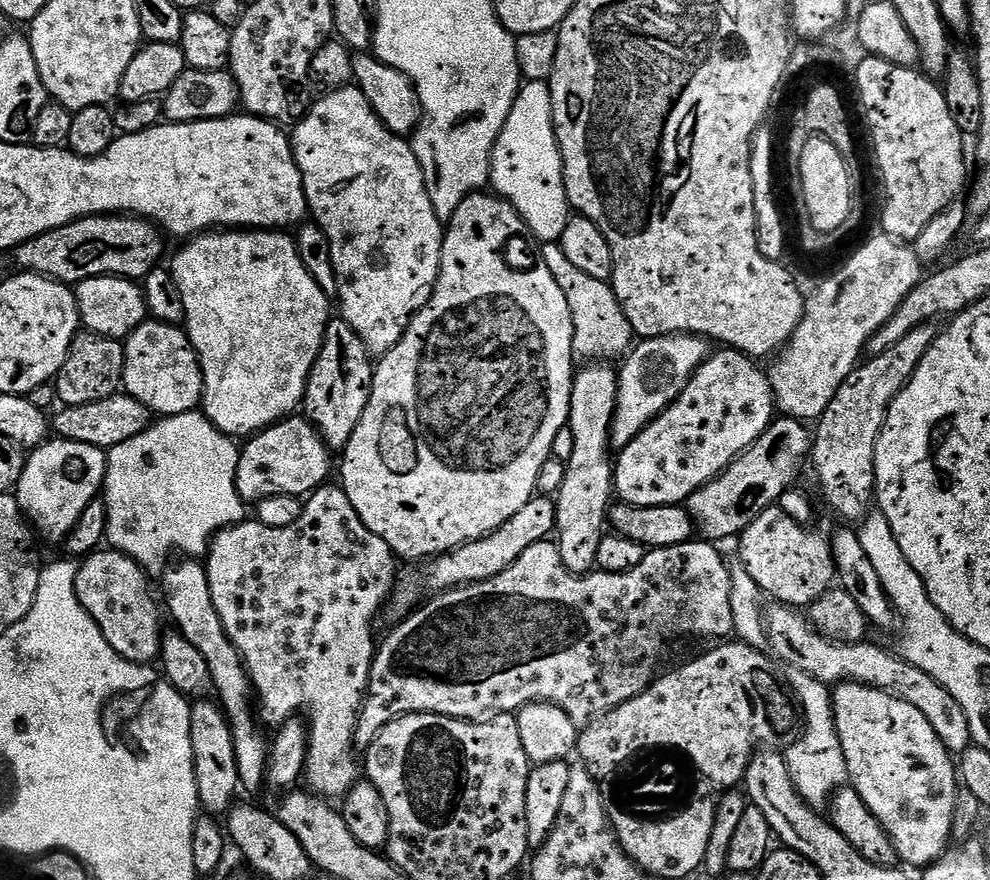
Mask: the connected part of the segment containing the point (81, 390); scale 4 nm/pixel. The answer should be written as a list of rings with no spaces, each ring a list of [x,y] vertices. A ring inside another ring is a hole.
[[[87,330],[77,332],[72,340],[70,350],[66,354],[66,362],[54,381],[56,399],[64,406],[86,406],[90,402],[102,402],[102,398],[110,398],[121,391],[124,383],[124,344],[114,338],[99,336]]]

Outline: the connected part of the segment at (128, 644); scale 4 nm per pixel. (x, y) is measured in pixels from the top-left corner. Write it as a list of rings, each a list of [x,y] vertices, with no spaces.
[[[97,550],[91,556],[85,556],[79,561],[80,569],[74,589],[77,591],[78,601],[81,602],[87,614],[98,624],[103,638],[119,656],[126,658],[135,664],[151,665],[160,655],[160,612],[162,616],[162,604],[157,593],[148,589],[149,573],[141,568],[136,560],[131,560],[122,552],[115,550]]]

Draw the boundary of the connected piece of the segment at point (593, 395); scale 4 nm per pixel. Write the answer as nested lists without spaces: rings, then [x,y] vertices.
[[[594,362],[575,373],[570,394],[570,410],[566,427],[574,434],[574,454],[566,461],[560,493],[555,493],[556,531],[554,543],[566,562],[566,570],[584,576],[596,568],[598,542],[606,535],[610,505],[614,500],[614,460],[608,454],[612,418],[620,378],[608,362]]]

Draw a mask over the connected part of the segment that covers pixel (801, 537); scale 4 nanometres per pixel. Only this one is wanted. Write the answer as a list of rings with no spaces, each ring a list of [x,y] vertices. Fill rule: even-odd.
[[[773,506],[758,514],[747,530],[740,533],[738,563],[750,578],[754,578],[765,597],[772,596],[768,598],[804,610],[833,587],[837,574],[832,545],[827,535],[819,536],[812,530],[796,522],[778,506]]]

